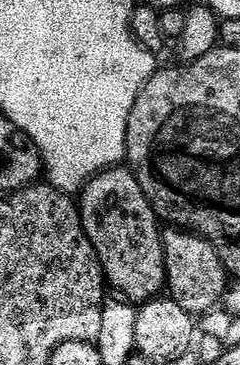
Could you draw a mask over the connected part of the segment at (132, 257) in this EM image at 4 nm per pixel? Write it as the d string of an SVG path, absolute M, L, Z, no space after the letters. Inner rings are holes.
M117 165L92 176L79 192L78 206L84 231L100 258L105 280L111 286L113 283L121 291L117 292L133 304L157 298L166 287L162 227L160 223L152 227L156 211L142 185L138 185L132 168Z

